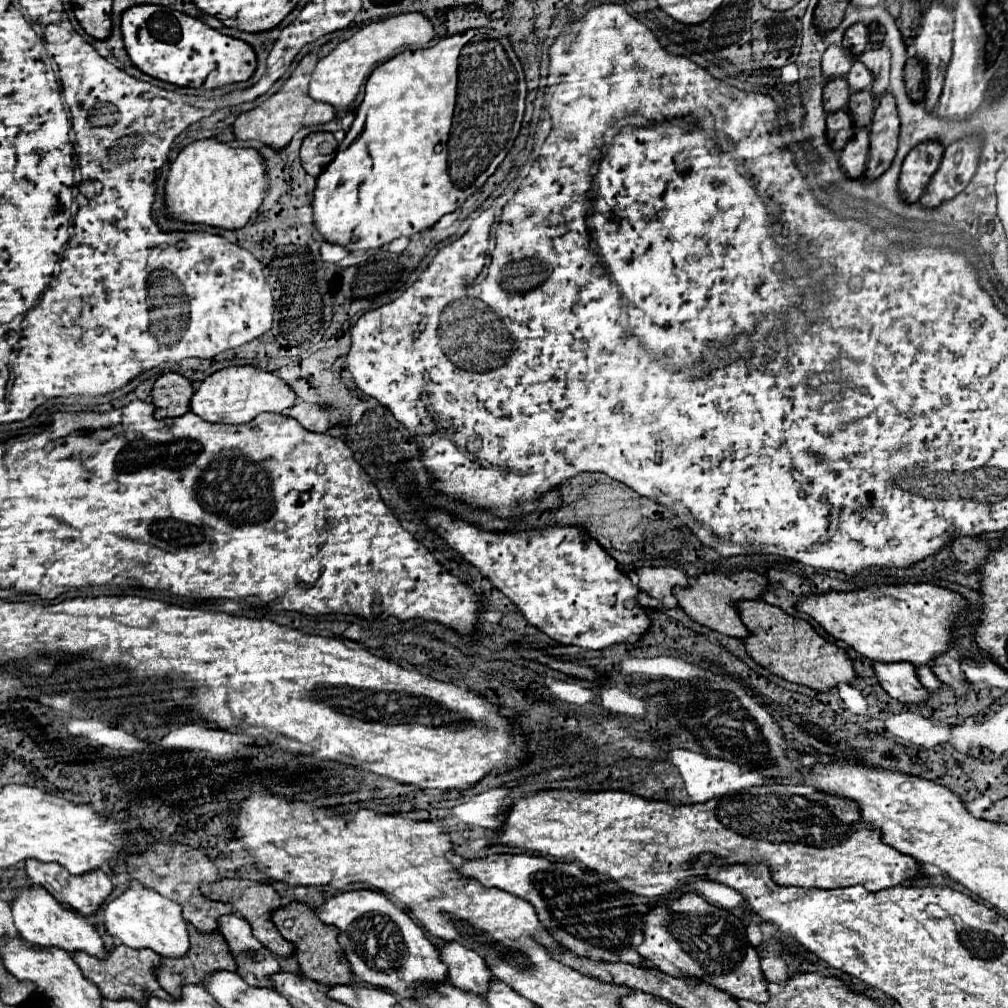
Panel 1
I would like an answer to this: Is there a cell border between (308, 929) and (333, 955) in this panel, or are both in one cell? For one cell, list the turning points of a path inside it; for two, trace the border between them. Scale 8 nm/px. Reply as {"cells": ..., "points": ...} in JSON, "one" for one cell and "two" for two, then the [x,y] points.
{"cells":"one","points":[[324,949]]}

